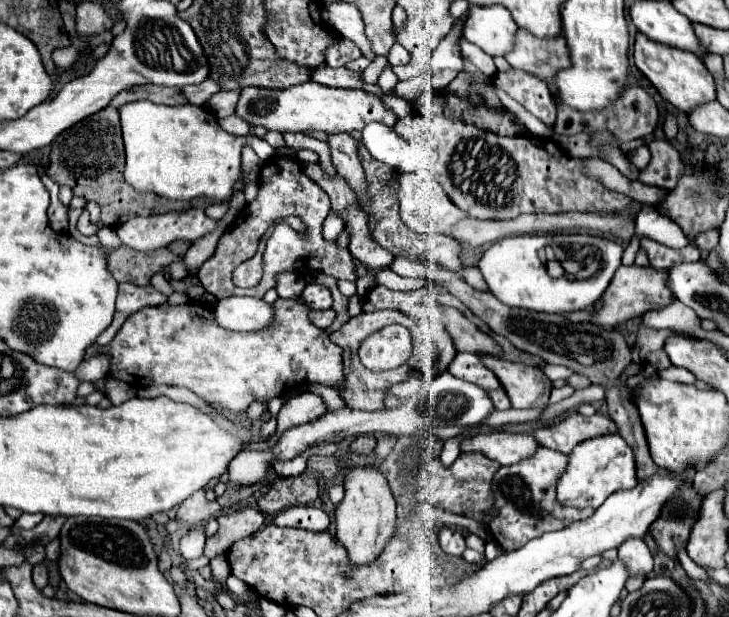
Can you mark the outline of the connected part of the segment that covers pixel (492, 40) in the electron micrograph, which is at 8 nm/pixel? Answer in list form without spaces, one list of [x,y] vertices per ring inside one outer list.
[[[502,5],[474,7],[468,11],[464,37],[492,57],[504,57],[514,49],[518,25]]]

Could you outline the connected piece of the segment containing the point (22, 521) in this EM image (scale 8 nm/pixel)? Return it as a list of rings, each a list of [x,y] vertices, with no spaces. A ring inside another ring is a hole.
[[[22,513],[20,515],[20,519],[16,521],[16,529],[22,529],[22,527],[34,527],[34,525],[38,525],[40,521],[42,521],[42,513],[34,513],[34,515],[30,515],[30,513]]]

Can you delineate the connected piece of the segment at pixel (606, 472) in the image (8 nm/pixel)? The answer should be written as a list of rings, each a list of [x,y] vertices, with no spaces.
[[[602,435],[588,439],[574,447],[568,457],[570,463],[558,481],[558,501],[562,505],[578,509],[598,509],[612,493],[622,489],[634,489],[638,485],[634,453],[620,435]]]

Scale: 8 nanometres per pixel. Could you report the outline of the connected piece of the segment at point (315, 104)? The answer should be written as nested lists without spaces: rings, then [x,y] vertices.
[[[308,81],[302,85],[294,85],[282,91],[270,91],[270,89],[258,89],[258,87],[246,87],[238,101],[238,111],[242,119],[246,119],[252,127],[262,125],[266,129],[274,131],[324,131],[328,135],[334,133],[350,133],[350,131],[362,131],[370,121],[380,121],[388,127],[394,127],[398,117],[392,109],[384,105],[384,101],[378,95],[366,93],[362,89],[332,89],[326,85],[320,85],[316,81]]]

